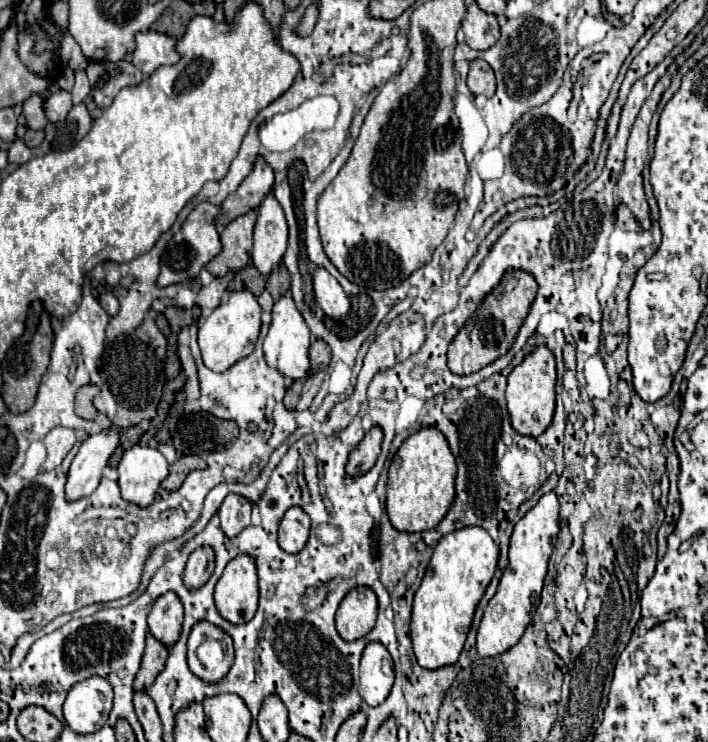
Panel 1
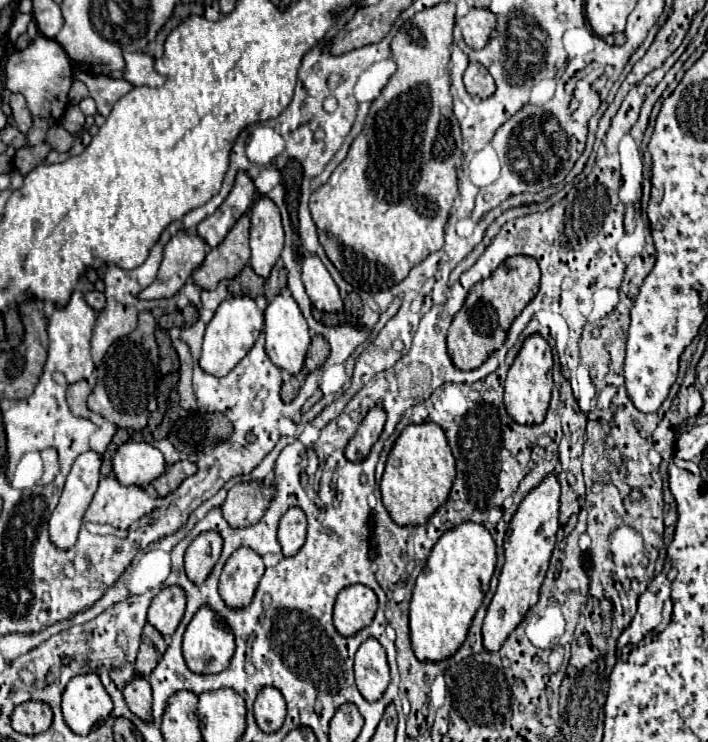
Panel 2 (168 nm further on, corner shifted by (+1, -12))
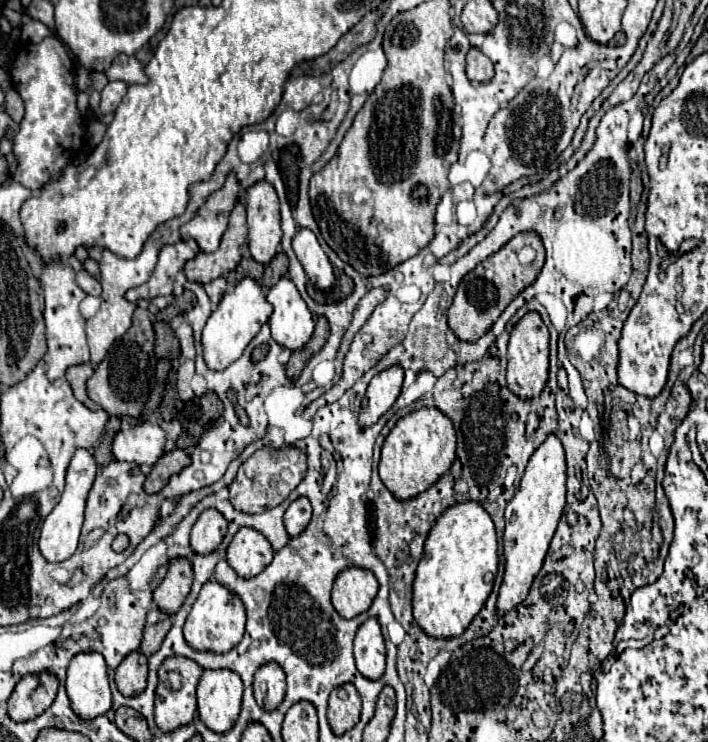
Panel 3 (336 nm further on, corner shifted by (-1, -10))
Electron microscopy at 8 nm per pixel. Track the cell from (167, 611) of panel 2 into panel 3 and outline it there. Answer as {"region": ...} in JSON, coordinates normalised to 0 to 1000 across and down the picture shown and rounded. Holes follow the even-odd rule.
{"region":[[[244,755],[227,790],[216,798],[216,811],[227,817],[227,822],[233,822],[236,827],[247,827],[261,811],[270,795],[270,784],[273,784],[270,760],[261,755]]]}

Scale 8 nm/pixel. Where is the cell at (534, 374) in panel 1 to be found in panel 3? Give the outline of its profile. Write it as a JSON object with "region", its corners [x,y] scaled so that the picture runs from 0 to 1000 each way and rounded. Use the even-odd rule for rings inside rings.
{"region":[[[747,420],[722,447],[716,472],[716,520],[736,539],[764,534],[775,509],[775,445],[758,420]]]}

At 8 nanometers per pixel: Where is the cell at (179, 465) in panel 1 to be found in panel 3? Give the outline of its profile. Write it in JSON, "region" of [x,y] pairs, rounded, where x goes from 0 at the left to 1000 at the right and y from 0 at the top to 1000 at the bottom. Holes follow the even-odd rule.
{"region":[[[247,604],[247,606],[239,609],[239,612],[230,612],[230,615],[225,617],[225,623],[216,628],[216,633],[213,633],[213,639],[208,642],[208,647],[205,647],[205,663],[222,666],[222,663],[239,650],[242,642],[253,639],[253,636],[256,636],[261,628],[267,628],[267,625],[270,625],[267,612],[261,612],[261,609],[253,606],[253,604]]]}

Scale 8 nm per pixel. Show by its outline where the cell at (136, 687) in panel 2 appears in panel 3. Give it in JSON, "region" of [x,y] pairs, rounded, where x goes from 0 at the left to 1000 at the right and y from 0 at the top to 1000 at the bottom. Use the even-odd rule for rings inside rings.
{"region":[[[196,876],[182,881],[162,906],[162,922],[174,938],[194,938],[208,925],[208,884]]]}

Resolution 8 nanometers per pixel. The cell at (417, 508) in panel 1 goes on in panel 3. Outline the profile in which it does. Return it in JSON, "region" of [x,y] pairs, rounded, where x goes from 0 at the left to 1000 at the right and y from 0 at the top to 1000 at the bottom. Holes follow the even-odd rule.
{"region":[[[595,550],[566,563],[538,604],[535,642],[547,660],[566,677],[606,660],[643,620],[643,577],[617,550]]]}

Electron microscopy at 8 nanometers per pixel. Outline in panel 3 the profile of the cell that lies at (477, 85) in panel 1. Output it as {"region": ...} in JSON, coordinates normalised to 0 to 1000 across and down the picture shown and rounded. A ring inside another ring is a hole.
{"region":[[[665,65],[660,73],[660,105],[671,111],[691,111],[696,105],[696,86],[679,67]]]}

